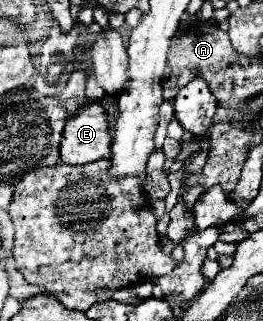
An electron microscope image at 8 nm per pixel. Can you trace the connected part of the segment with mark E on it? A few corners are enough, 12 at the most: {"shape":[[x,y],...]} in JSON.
{"shape":[[84,104],[68,118],[60,142],[64,164],[110,156],[106,112]]}

